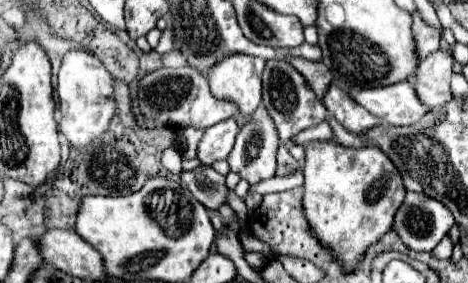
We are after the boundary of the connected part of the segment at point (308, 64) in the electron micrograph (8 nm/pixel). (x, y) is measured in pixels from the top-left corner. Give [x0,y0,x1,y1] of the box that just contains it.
[290,57,332,99]

